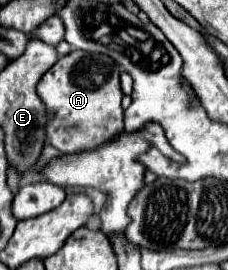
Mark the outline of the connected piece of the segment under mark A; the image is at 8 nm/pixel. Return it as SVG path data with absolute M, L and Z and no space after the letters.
M73 50L43 74L37 84L37 94L45 104L47 124L45 138L63 154L91 150L123 130L123 106L121 106L121 68L105 54L87 54Z

